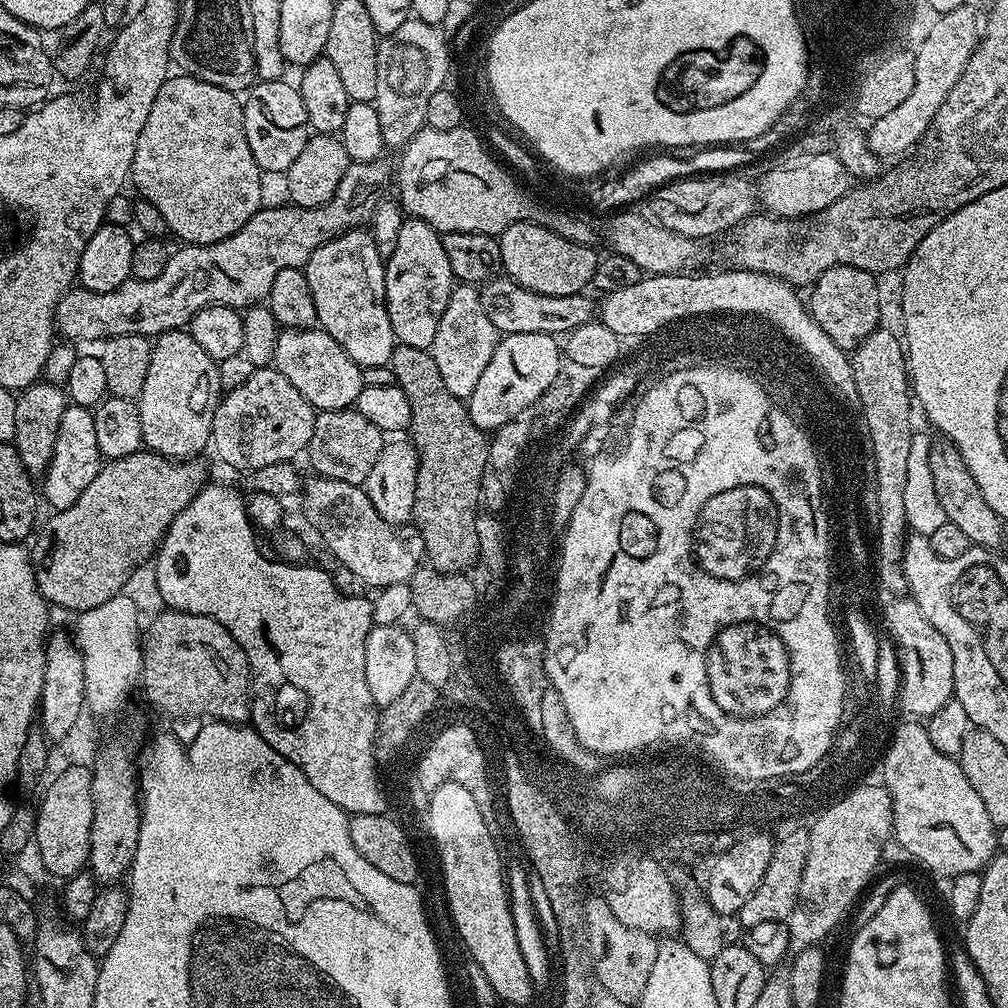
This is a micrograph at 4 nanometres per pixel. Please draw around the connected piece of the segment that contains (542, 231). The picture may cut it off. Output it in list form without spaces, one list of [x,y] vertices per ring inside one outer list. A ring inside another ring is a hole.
[[[515,224],[501,232],[499,237],[503,275],[526,290],[540,295],[578,295],[593,283],[598,256],[586,244],[564,240],[558,233],[537,224]]]

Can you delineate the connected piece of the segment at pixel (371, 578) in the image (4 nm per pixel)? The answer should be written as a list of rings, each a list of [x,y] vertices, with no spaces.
[[[313,475],[312,481],[305,483],[302,488],[304,496],[304,512],[308,515],[308,520],[320,531],[320,536],[324,539],[326,547],[332,551],[332,556],[349,572],[352,576],[357,576],[364,584],[369,584],[373,590],[381,590],[395,583],[407,584],[411,581],[412,575],[416,573],[418,567],[417,557],[412,557],[412,552],[400,541],[400,536],[395,527],[387,524],[374,510],[374,502],[370,502],[368,495],[364,493],[363,487],[350,482],[338,482],[337,480],[327,480],[325,476]]]

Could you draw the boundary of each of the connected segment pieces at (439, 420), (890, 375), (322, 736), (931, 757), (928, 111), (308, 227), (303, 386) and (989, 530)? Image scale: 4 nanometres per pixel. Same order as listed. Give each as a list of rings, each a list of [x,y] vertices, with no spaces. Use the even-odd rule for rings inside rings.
[[[397,343],[387,365],[394,370],[395,384],[410,401],[410,442],[420,455],[412,520],[420,531],[422,552],[432,552],[432,560],[436,560],[440,568],[464,568],[464,564],[472,560],[472,552],[476,552],[476,528],[472,528],[472,508],[476,508],[476,480],[480,480],[482,469],[487,466],[489,437],[481,428],[474,426],[467,403],[454,398],[454,394],[446,390],[442,374],[438,374],[438,366],[429,349]]]
[[[878,326],[868,337],[851,353],[852,373],[854,374],[854,386],[859,400],[859,415],[862,417],[863,427],[868,427],[868,440],[872,443],[870,456],[879,461],[879,486],[880,505],[883,515],[883,535],[880,538],[880,556],[878,561],[878,580],[892,591],[892,594],[900,594],[908,587],[904,577],[904,541],[909,531],[906,509],[903,505],[903,490],[906,489],[906,480],[910,471],[907,468],[910,442],[914,431],[912,425],[912,408],[914,412],[914,400],[910,395],[910,377],[908,375],[908,362],[906,348],[901,337],[896,336],[885,326]]]
[[[205,483],[200,493],[190,502],[190,506],[186,506],[186,510],[182,510],[182,514],[178,514],[178,518],[174,518],[174,522],[168,528],[168,533],[164,535],[160,547],[154,553],[156,588],[160,591],[161,598],[168,603],[165,605],[169,609],[209,616],[222,622],[222,626],[226,626],[226,630],[236,639],[238,646],[242,646],[248,659],[250,691],[252,693],[251,727],[255,728],[256,733],[262,738],[266,738],[266,742],[270,742],[270,746],[274,746],[274,750],[278,750],[278,754],[282,754],[282,758],[294,762],[294,766],[298,766],[298,770],[302,770],[302,774],[306,774],[306,778],[310,778],[310,786],[314,786],[314,790],[318,790],[318,794],[330,798],[330,802],[334,802],[334,806],[351,814],[354,810],[368,806],[368,796],[366,796],[368,766],[364,764],[362,756],[368,752],[368,744],[377,735],[378,709],[374,697],[370,694],[370,686],[366,686],[366,677],[364,676],[366,672],[366,638],[374,627],[372,621],[373,601],[368,598],[363,600],[360,596],[343,596],[336,589],[335,582],[320,568],[303,568],[304,564],[300,562],[281,562],[282,564],[279,564],[278,561],[263,556],[259,546],[256,545],[256,536],[252,530],[254,531],[253,519],[248,513],[245,497],[240,497],[239,490],[231,488],[228,484]]]
[[[920,722],[902,724],[892,736],[891,755],[883,766],[888,780],[887,792],[892,798],[892,829],[915,852],[913,861],[924,863],[932,872],[951,878],[958,874],[980,872],[987,868],[998,851],[998,829],[993,824],[978,790],[970,786],[970,778],[962,770],[959,759],[942,754],[930,742],[927,727]]]
[[[965,6],[954,9],[956,16],[948,16],[948,20],[940,20],[940,24],[932,28],[932,36],[928,36],[928,40],[924,40],[924,48],[920,48],[920,64],[912,62],[914,90],[910,90],[907,98],[894,110],[890,110],[890,114],[871,121],[866,132],[867,143],[877,157],[899,157],[904,154],[899,152],[907,148],[915,149],[932,124],[934,114],[938,114],[938,106],[946,102],[950,90],[954,90],[958,78],[962,78],[962,70],[966,70],[972,51],[982,39],[981,25],[976,25],[970,8]]]
[[[349,163],[338,190],[334,190],[332,200],[317,208],[268,208],[261,207],[230,238],[213,244],[189,244],[173,251],[166,262],[166,270],[158,278],[149,280],[128,279],[118,290],[109,292],[91,292],[79,286],[73,287],[56,304],[56,331],[65,341],[97,340],[103,342],[110,336],[147,336],[155,338],[163,332],[174,332],[191,325],[194,314],[206,306],[226,306],[237,310],[247,310],[267,301],[270,286],[274,286],[274,277],[287,268],[303,269],[308,259],[326,242],[338,238],[344,232],[350,232],[367,225],[371,221],[376,205],[382,199],[380,191],[388,180],[388,172],[383,163]]]
[[[319,326],[281,331],[272,364],[289,380],[290,386],[320,412],[352,408],[365,386],[360,365],[354,363],[350,354],[346,354],[346,350],[342,350],[342,346]]]
[[[933,439],[929,450],[929,462],[930,468],[927,473],[933,478],[935,493],[942,509],[945,510],[947,523],[958,526],[958,530],[962,530],[962,534],[966,534],[966,538],[973,545],[999,549],[1005,525],[1000,515],[990,506],[990,502],[982,498],[982,490],[978,490],[978,482],[974,482],[974,474],[970,474],[958,446],[954,446],[952,440]]]

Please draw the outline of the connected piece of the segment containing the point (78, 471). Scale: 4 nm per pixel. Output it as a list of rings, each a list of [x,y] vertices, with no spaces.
[[[69,403],[67,410],[62,414],[62,423],[58,425],[58,438],[54,442],[54,454],[48,471],[42,477],[42,500],[49,504],[49,509],[59,510],[66,506],[74,506],[82,495],[82,490],[98,478],[102,467],[102,457],[98,450],[98,433],[94,431],[94,412],[92,408],[84,408],[80,404]]]

